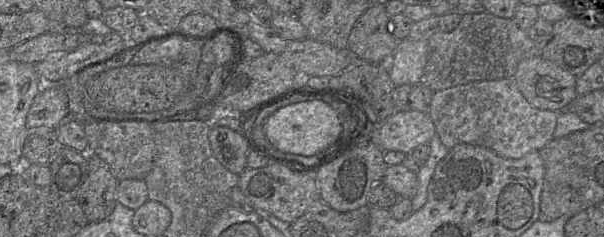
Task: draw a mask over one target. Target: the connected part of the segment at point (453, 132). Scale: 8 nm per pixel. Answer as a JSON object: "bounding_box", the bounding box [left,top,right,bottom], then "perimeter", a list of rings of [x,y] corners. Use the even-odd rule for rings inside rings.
{"bounding_box":[428,78,558,159],"perimeter":[[[513,78],[473,81],[435,91],[428,114],[437,135],[448,149],[460,143],[475,144],[511,159],[542,149],[554,138],[558,120],[558,112],[532,106]]]}

